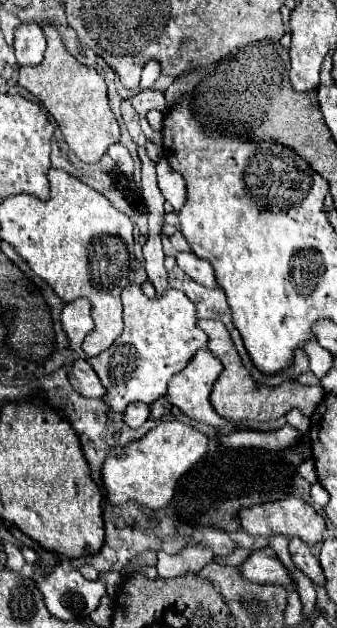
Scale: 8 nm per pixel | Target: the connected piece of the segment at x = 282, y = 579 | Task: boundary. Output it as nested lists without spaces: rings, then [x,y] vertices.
[[[271,548],[253,550],[247,560],[237,568],[239,574],[251,582],[257,584],[277,584],[281,588],[295,590],[295,584],[291,584],[289,574],[285,566],[279,562],[275,552]]]

